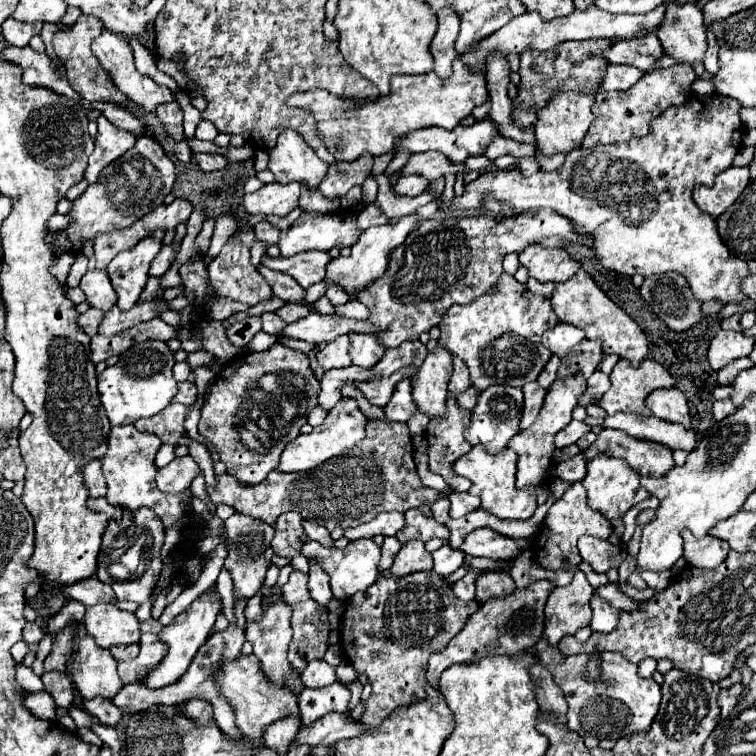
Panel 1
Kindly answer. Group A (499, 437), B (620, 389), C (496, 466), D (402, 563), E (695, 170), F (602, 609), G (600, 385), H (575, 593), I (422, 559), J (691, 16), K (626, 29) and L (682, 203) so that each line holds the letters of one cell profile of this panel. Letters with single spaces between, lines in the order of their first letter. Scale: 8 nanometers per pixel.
A
B
C
D I
E L
F
G
H
J
K

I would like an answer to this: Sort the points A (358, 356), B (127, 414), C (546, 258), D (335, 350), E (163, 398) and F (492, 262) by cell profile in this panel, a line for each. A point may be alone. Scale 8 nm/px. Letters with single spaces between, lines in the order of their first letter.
A
B E
C
D
F

